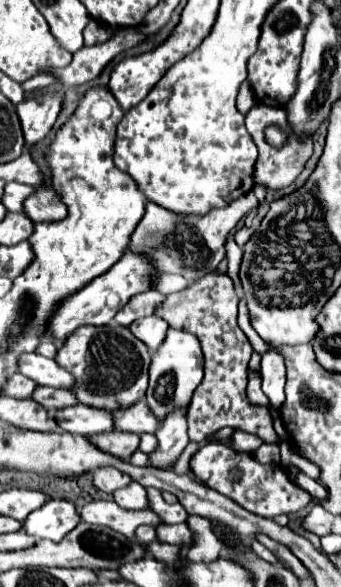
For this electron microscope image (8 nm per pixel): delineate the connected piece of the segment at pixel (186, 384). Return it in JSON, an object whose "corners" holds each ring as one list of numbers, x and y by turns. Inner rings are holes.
{"corners":[[169,329,165,343,157,349,157,353,151,357,151,367,149,367,149,387,147,387,147,403,157,417,159,425,167,419,167,415,175,409,185,409,189,405,189,399,197,385,203,379,203,355,201,347,197,343,197,337]]}

